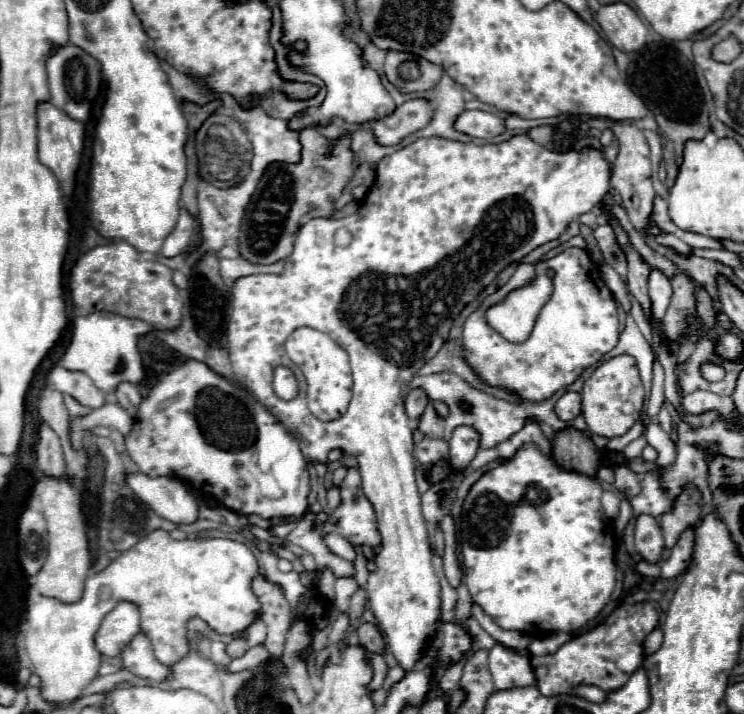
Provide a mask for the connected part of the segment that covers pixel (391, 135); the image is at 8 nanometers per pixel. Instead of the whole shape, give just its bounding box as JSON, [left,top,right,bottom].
[373,98,431,146]

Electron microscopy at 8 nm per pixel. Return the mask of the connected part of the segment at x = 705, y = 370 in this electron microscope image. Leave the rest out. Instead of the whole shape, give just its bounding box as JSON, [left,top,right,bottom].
[701,362,725,382]

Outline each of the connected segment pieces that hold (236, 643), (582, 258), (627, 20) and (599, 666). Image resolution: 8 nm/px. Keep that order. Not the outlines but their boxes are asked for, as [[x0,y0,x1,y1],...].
[[227,638,249,658],[463,248,619,402],[597,2,649,52],[531,602,659,696]]

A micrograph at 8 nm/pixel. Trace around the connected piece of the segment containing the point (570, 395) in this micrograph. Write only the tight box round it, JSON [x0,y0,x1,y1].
[555,392,581,422]

